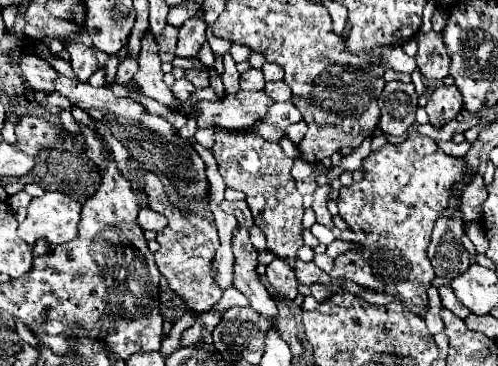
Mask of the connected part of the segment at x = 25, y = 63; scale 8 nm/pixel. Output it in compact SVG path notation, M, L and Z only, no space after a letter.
M24 54L24 58L20 58L20 72L24 74L24 78L32 90L38 90L44 94L56 92L54 80L56 80L58 72L48 62L44 62L40 58L32 58L32 54Z

